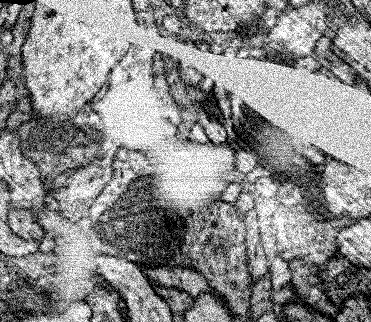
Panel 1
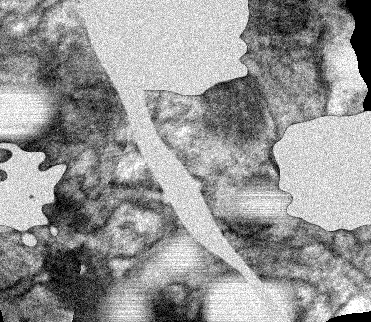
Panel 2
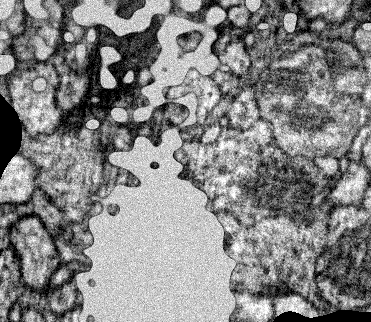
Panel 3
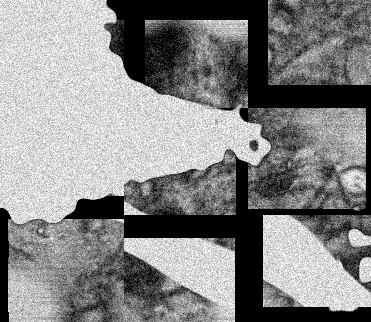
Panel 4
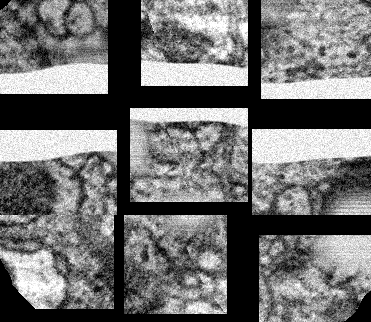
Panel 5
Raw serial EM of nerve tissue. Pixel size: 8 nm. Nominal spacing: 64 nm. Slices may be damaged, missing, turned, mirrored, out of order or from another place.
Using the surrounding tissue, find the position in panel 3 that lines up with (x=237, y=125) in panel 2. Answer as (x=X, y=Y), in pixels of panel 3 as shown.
(x=254, y=180)

